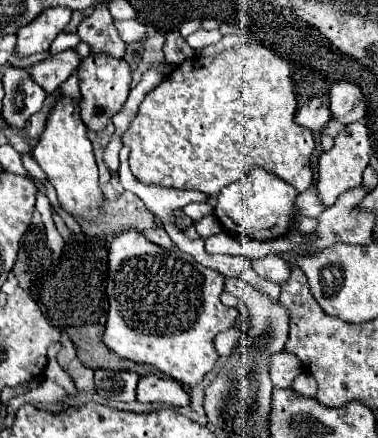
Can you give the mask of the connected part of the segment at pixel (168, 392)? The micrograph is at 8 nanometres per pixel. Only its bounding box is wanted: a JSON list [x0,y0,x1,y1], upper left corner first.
[137,376,189,406]

